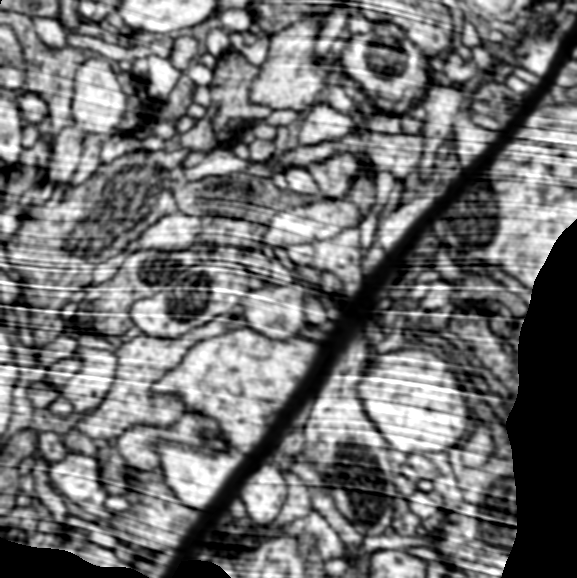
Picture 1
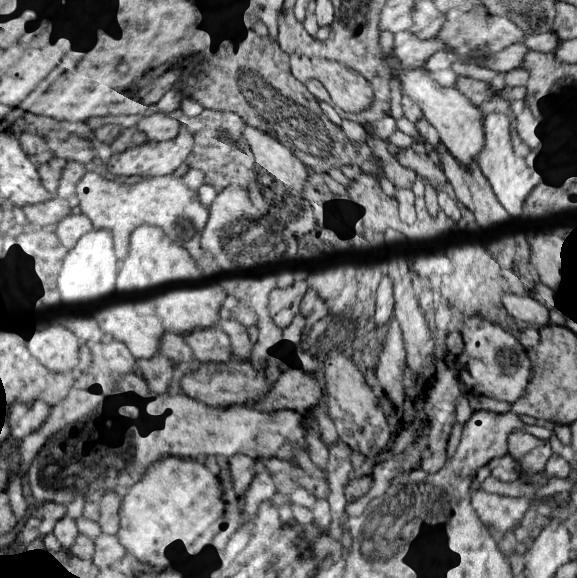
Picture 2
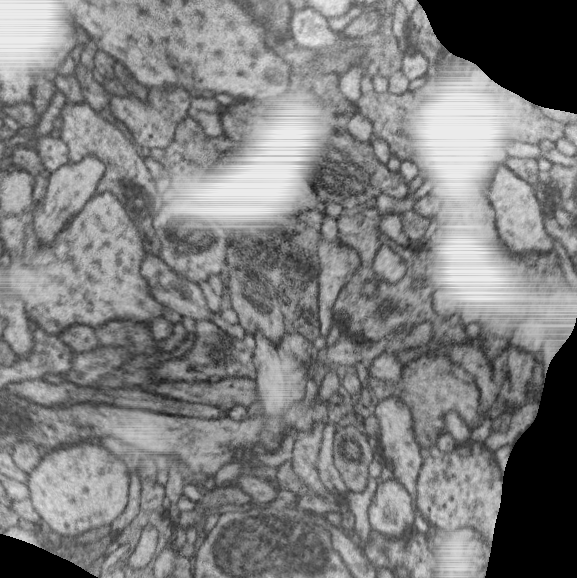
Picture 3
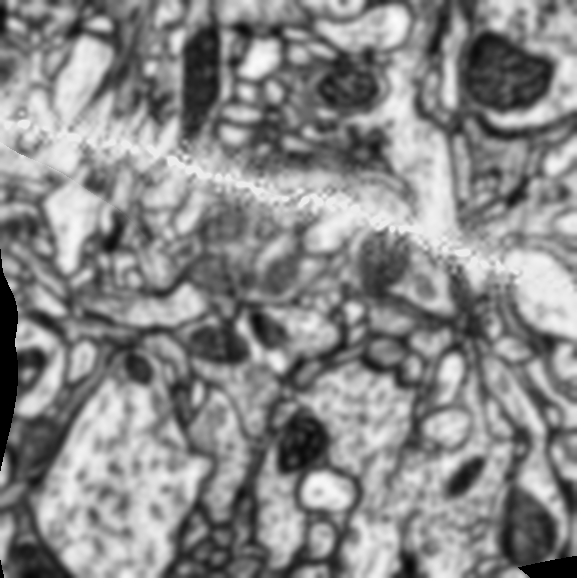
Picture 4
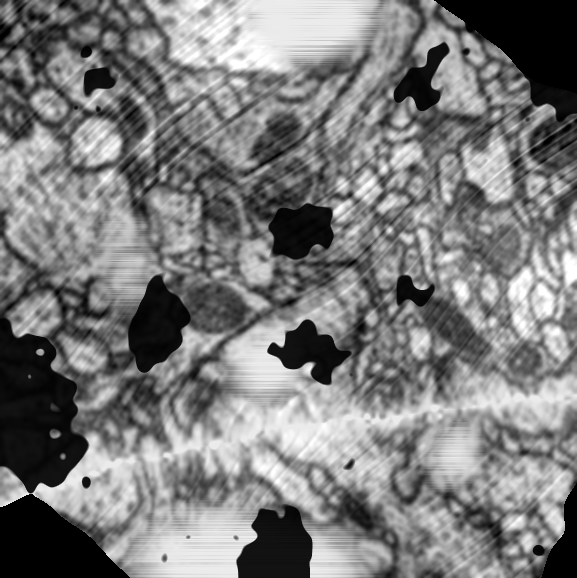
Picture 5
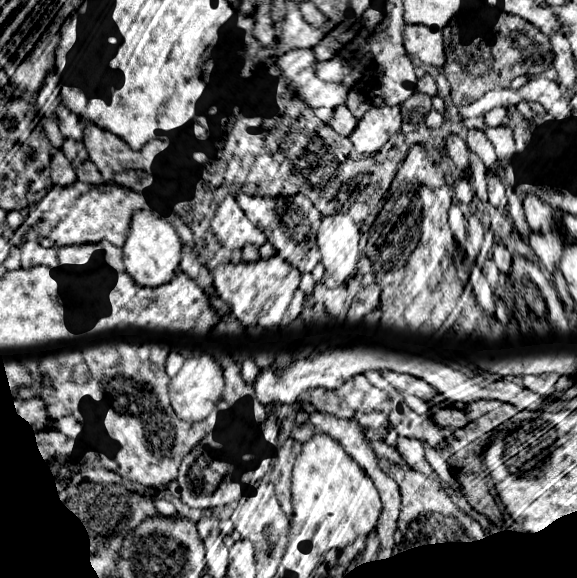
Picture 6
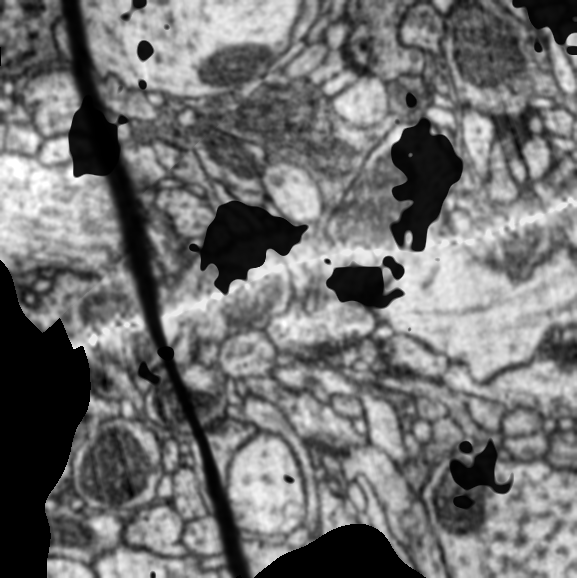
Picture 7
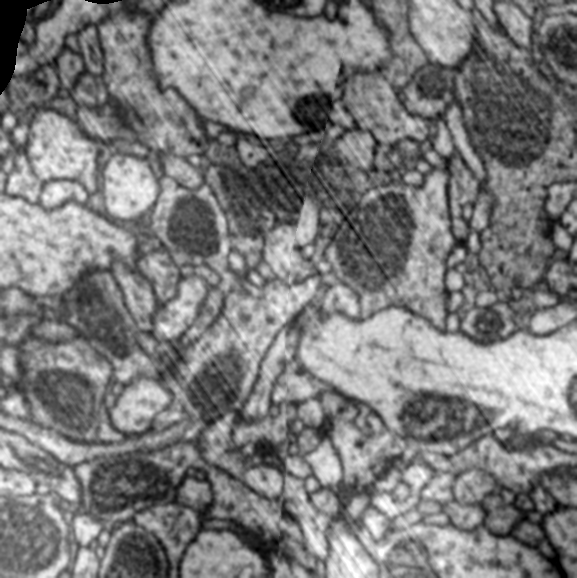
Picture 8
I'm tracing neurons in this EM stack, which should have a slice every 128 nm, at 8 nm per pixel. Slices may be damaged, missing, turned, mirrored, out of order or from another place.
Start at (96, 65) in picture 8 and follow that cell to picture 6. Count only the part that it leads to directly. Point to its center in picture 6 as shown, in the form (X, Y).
(71, 125)

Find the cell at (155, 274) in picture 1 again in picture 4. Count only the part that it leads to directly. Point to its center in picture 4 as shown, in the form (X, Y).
(230, 356)

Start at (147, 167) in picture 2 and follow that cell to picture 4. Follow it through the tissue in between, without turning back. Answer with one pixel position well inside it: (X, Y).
(217, 429)

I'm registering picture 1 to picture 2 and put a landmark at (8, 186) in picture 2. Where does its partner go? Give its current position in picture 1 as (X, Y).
(56, 500)

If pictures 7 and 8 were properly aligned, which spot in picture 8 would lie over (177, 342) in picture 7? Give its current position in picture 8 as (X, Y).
(144, 429)

